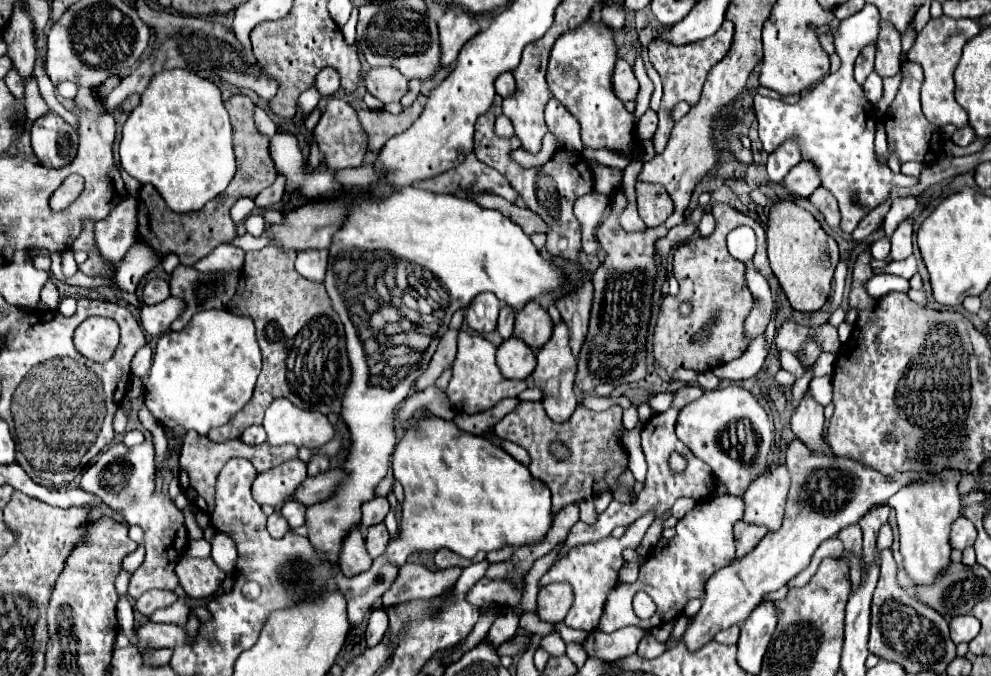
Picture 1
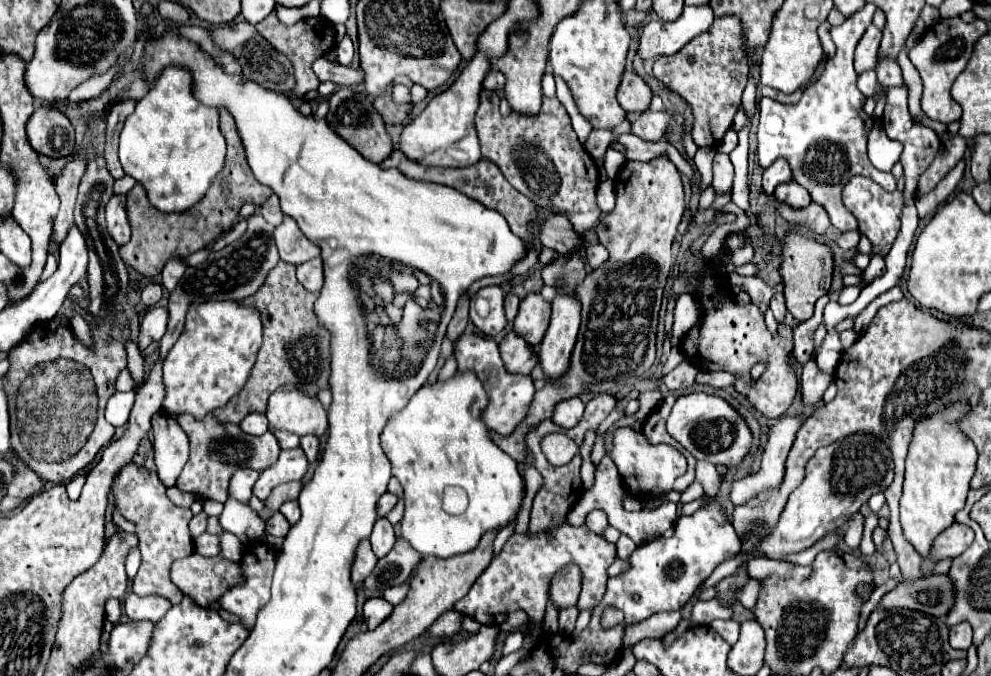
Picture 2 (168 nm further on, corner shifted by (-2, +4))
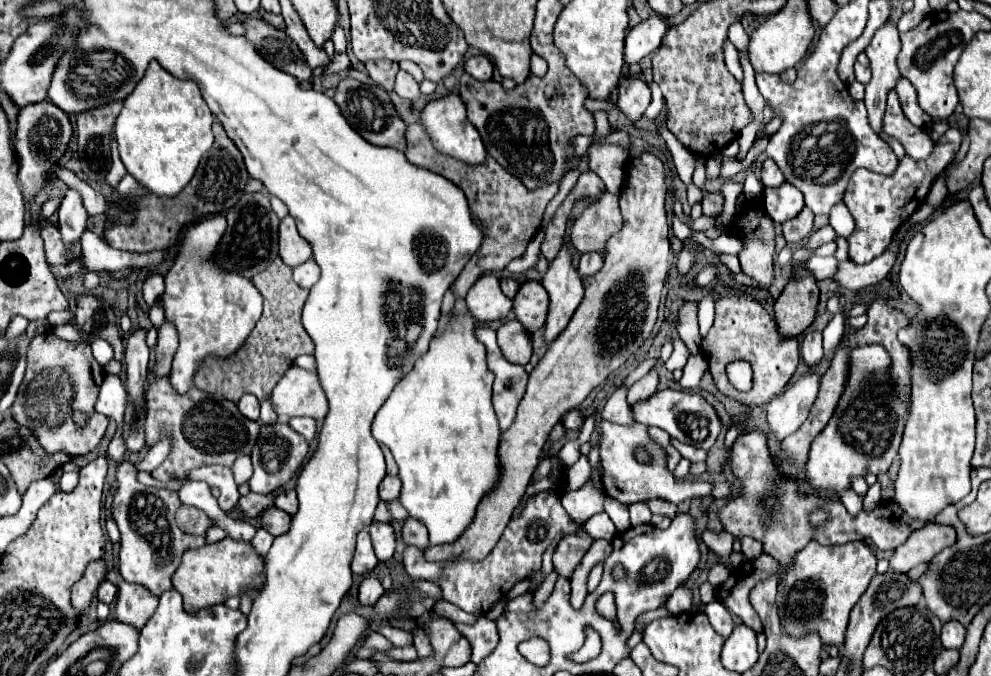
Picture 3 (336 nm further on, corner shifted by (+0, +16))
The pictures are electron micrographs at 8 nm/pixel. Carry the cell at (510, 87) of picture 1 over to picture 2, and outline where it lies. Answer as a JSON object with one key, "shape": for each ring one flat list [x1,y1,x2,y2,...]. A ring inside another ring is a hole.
{"shape":[[490,70,482,80,482,88,486,88,486,90,502,90,504,82,506,82,506,78,498,70]]}

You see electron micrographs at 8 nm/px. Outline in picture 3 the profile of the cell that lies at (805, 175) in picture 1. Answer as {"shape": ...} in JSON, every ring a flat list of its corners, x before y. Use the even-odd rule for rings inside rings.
{"shape":[[784,182,780,188,766,188,764,190,764,210,774,222,786,222,794,218,804,208,804,198,800,196,798,188]]}

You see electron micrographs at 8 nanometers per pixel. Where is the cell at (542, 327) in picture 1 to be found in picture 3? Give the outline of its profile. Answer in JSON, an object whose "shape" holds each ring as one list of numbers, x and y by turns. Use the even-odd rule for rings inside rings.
{"shape":[[524,282,514,298,514,314,518,322,532,334,544,326,548,312,548,292,540,282]]}

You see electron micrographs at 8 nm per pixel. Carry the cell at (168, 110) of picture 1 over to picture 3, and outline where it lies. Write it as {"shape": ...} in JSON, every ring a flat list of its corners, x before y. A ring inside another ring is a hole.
{"shape":[[156,60,124,100,114,136,126,170,156,196,176,196,192,180,202,156,212,148,214,116,192,80,178,80]]}

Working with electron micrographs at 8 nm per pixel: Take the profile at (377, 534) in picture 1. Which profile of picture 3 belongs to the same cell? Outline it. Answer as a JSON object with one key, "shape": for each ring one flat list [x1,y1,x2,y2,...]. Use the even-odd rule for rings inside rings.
{"shape":[[372,522,370,524,370,536,374,544,374,552,380,562,386,562,392,558,396,550,396,538,394,538,394,528,390,522]]}

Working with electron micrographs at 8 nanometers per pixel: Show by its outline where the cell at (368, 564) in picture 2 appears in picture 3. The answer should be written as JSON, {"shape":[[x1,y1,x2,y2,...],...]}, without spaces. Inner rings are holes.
{"shape":[[362,530,358,534,358,544,356,544,354,560,352,560,352,572,354,574,368,574,376,564,378,564,378,558,372,550,370,534,366,530]]}

